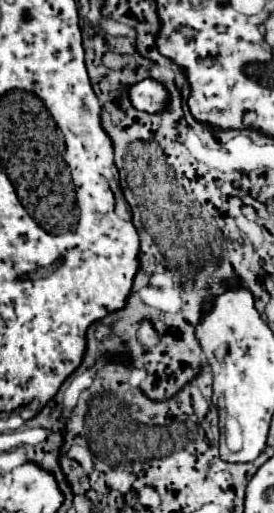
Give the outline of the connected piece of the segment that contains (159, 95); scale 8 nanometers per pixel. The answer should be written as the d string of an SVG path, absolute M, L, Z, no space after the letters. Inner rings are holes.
M144 79L128 87L128 99L138 111L156 113L168 105L168 91L154 79Z

